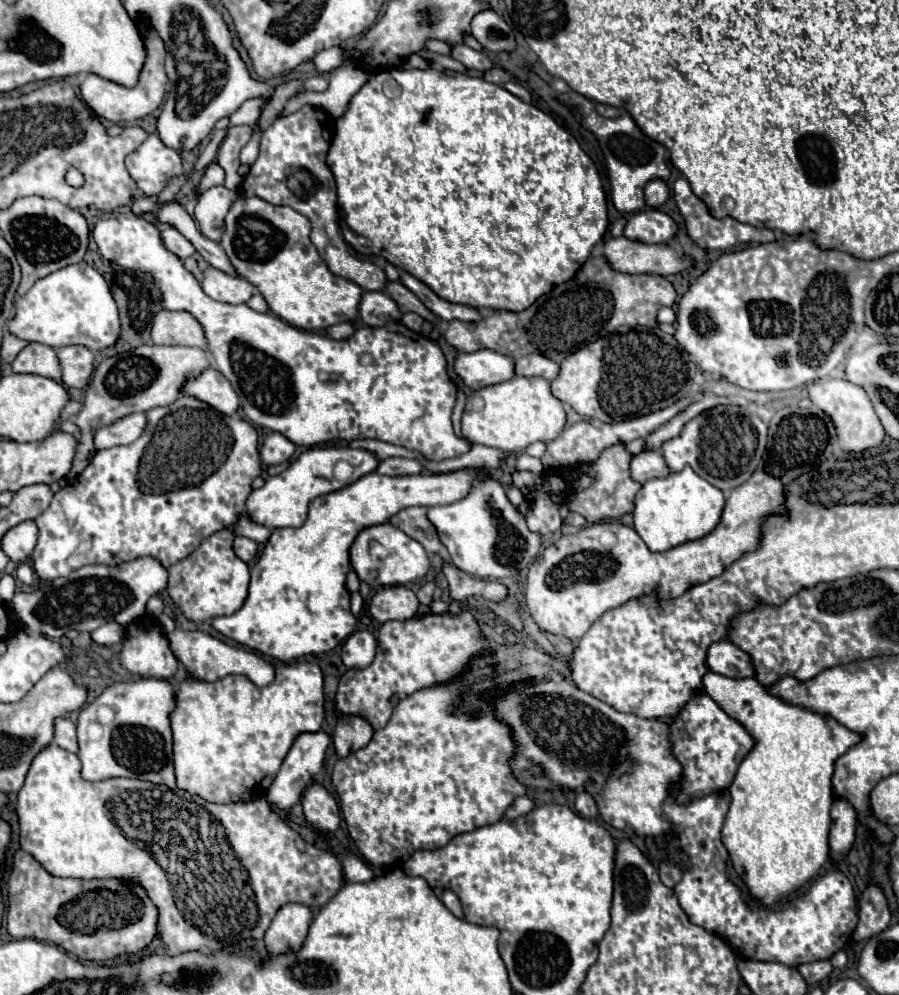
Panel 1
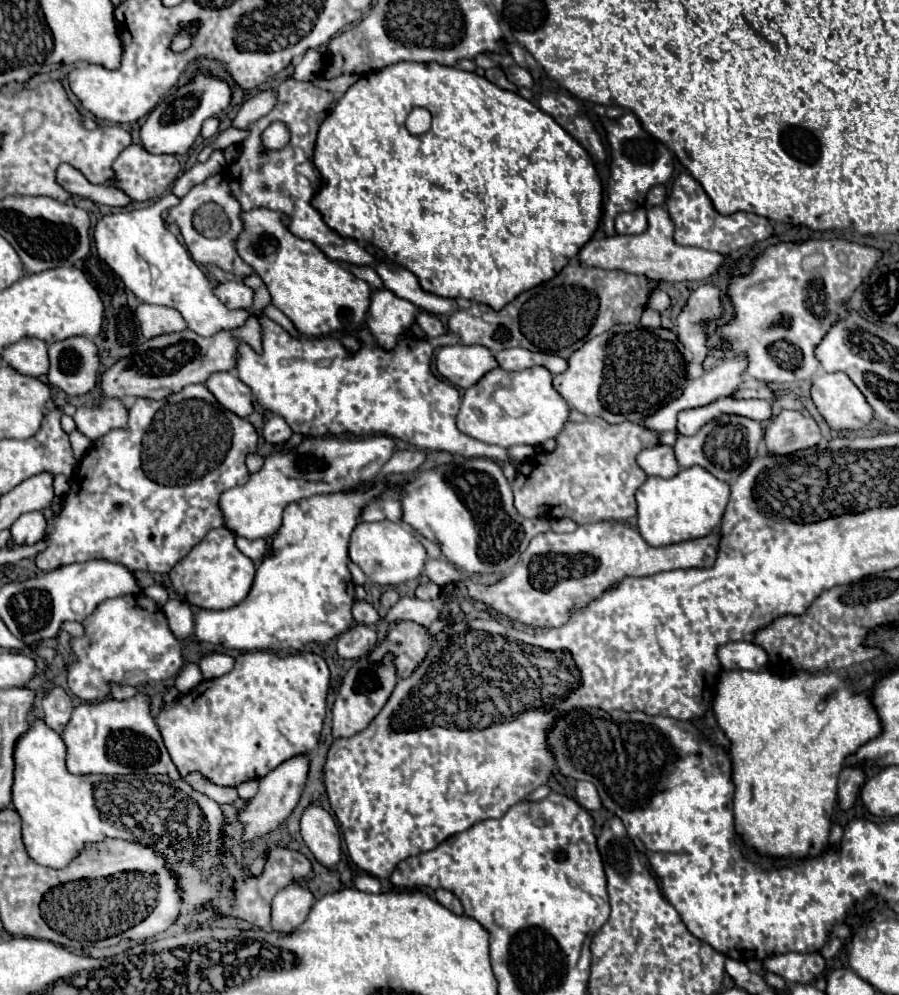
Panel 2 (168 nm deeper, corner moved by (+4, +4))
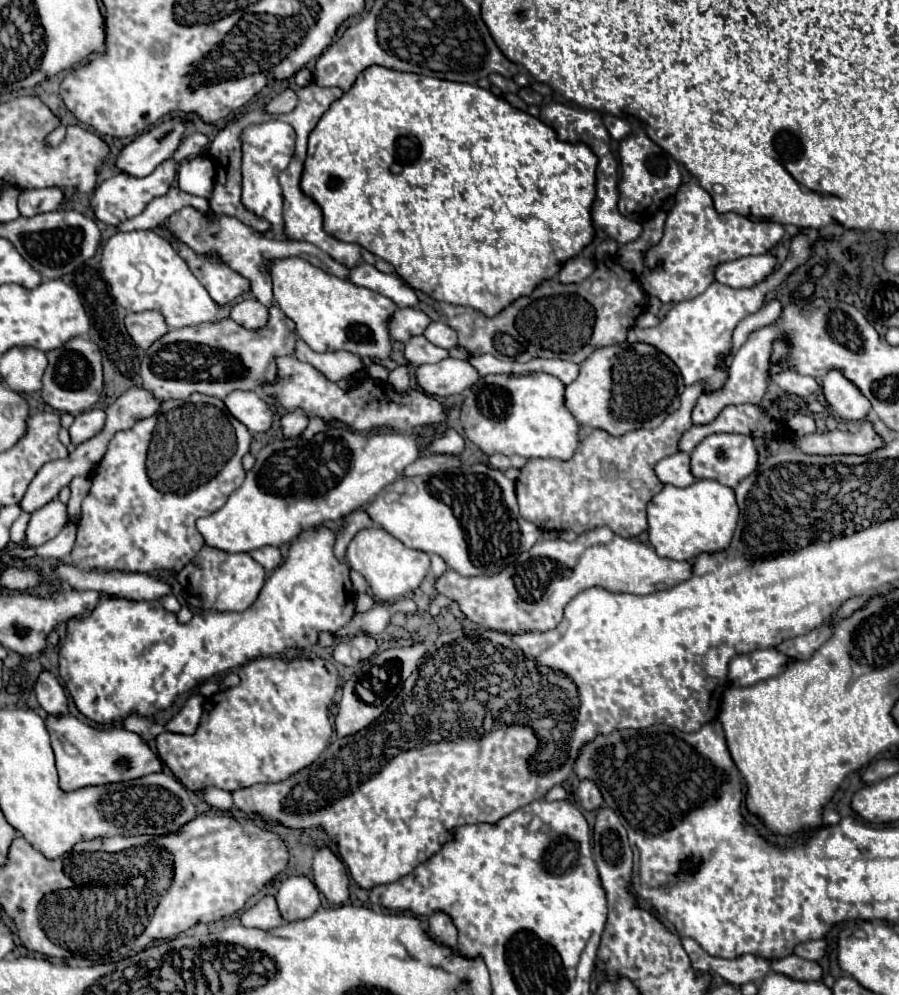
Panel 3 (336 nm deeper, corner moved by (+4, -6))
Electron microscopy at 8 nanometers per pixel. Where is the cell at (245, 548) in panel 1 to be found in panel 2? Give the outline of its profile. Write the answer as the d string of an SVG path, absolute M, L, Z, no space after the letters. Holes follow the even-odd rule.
M236 536L236 546L238 546L238 550L240 550L244 556L248 556L248 558L254 560L254 562L262 560L264 554L266 554L266 540L262 540L262 538L250 540L250 538Z

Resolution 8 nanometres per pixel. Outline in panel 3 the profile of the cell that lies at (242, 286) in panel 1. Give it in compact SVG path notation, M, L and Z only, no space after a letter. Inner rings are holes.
M248 298L230 308L230 318L248 330L258 330L268 322L268 308Z

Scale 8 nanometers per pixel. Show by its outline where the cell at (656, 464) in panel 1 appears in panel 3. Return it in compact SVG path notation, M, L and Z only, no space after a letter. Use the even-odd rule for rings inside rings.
M672 454L656 464L656 476L662 484L690 486L696 478L690 474L690 454Z

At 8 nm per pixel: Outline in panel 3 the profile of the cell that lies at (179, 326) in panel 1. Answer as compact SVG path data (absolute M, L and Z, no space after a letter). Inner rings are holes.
M156 310L140 312L140 314L128 314L126 320L126 332L140 348L150 348L154 340L164 336L168 332L168 326L164 322L164 316Z

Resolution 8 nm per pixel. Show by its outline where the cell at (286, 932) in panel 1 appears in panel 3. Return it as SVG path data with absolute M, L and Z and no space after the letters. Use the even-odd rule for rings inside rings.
M290 876L280 884L276 894L278 908L286 922L312 916L320 908L320 892L306 876Z

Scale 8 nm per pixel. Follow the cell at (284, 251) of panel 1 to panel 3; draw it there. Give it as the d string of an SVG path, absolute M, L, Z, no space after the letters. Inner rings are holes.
M302 258L272 260L270 276L274 282L276 304L288 318L296 322L298 336L314 352L346 350L376 362L390 358L392 336L388 322L398 308L390 298L326 274Z

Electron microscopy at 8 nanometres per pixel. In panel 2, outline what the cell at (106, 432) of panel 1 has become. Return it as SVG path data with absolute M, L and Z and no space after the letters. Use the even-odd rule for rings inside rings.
M108 398L98 406L80 406L74 414L76 428L90 440L98 440L114 428L126 428L128 408L118 398Z

